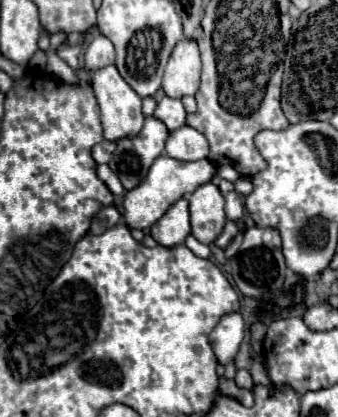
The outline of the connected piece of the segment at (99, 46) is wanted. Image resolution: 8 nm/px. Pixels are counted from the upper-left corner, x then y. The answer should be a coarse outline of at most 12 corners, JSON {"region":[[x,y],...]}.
{"region":[[104,35],[88,45],[84,59],[92,71],[114,63],[116,51]]}

